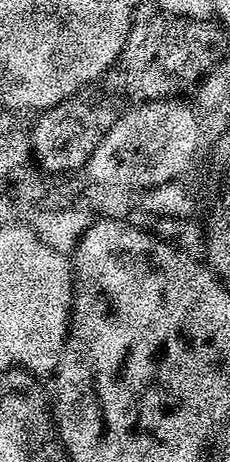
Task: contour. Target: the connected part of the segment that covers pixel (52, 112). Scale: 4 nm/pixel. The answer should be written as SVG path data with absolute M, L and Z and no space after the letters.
M84 96L67 98L37 117L32 128L32 142L49 170L87 167L88 161L94 156L92 148L98 148L98 144L102 144L102 140L112 131L117 117L117 111L112 111L108 106L95 106L94 103L87 102Z

